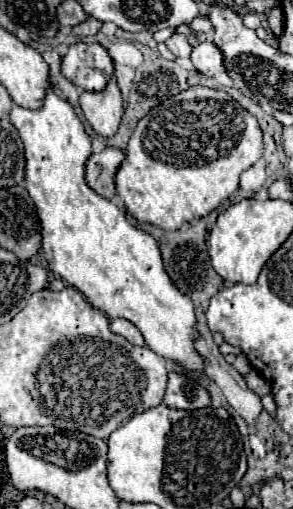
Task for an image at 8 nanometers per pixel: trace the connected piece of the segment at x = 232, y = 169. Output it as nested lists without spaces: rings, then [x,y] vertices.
[[[193,86],[177,96],[163,100],[159,106],[139,120],[129,146],[125,162],[121,164],[115,184],[127,212],[139,222],[149,222],[165,230],[177,230],[193,218],[201,218],[219,208],[239,188],[239,176],[251,168],[263,154],[263,132],[255,116],[251,116],[225,90]]]

